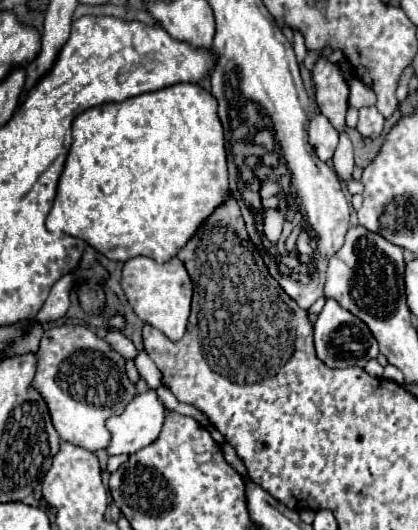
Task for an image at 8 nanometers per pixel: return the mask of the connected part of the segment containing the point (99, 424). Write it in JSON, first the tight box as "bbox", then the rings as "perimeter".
{"bbox":[32,325,136,451],"perimeter":[[[62,325],[46,329],[38,349],[38,371],[32,387],[42,393],[52,413],[52,423],[62,441],[88,451],[106,449],[110,431],[106,421],[122,415],[126,405],[136,397],[136,385],[128,379],[124,357],[114,353],[110,343],[96,337],[82,325]]]}

